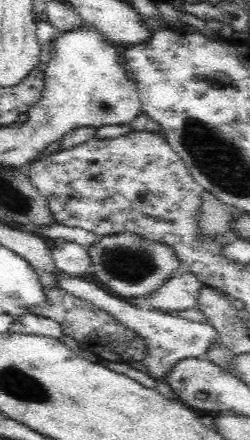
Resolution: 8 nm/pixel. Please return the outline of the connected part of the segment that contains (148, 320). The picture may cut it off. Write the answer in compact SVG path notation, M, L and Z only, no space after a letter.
M56 274L56 282L58 286L71 295L80 297L96 305L96 307L110 313L122 324L128 326L129 329L137 332L139 337L143 338L146 345L146 357L143 359L143 364L147 367L149 373L155 380L166 378L166 373L170 373L172 365L186 357L203 356L208 347L213 344L220 344L221 338L218 331L213 325L204 322L196 322L184 319L179 316L174 316L167 311L162 310L144 310L136 305L132 305L116 295L104 291L94 283L88 283L84 278L79 279L78 276L68 274Z

